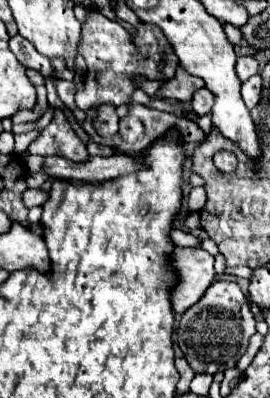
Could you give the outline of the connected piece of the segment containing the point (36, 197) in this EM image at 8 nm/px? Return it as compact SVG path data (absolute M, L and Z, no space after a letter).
M28 189L22 195L22 201L27 208L40 206L48 200L48 193L43 190Z

